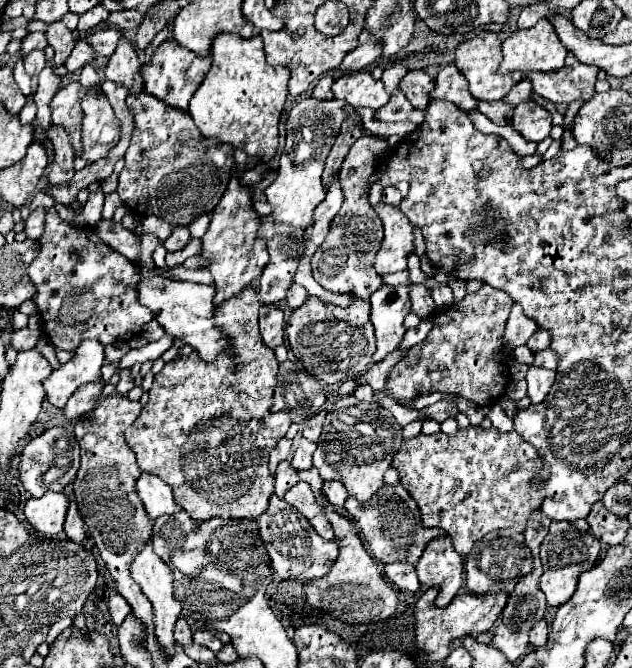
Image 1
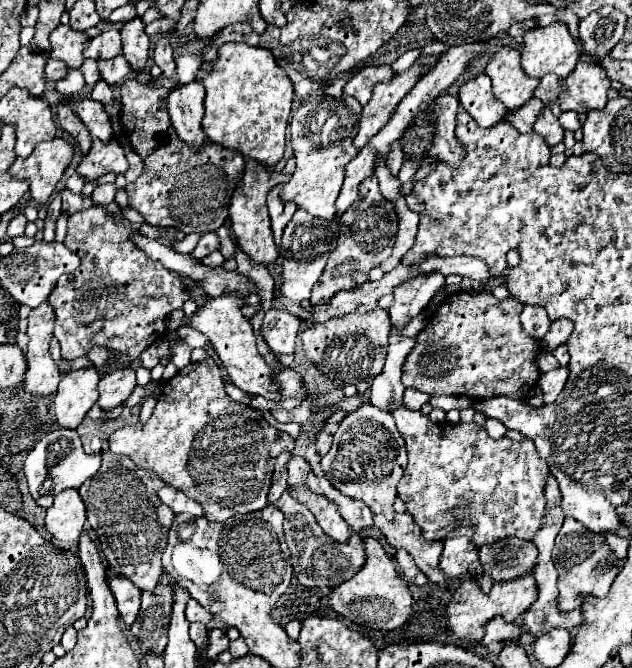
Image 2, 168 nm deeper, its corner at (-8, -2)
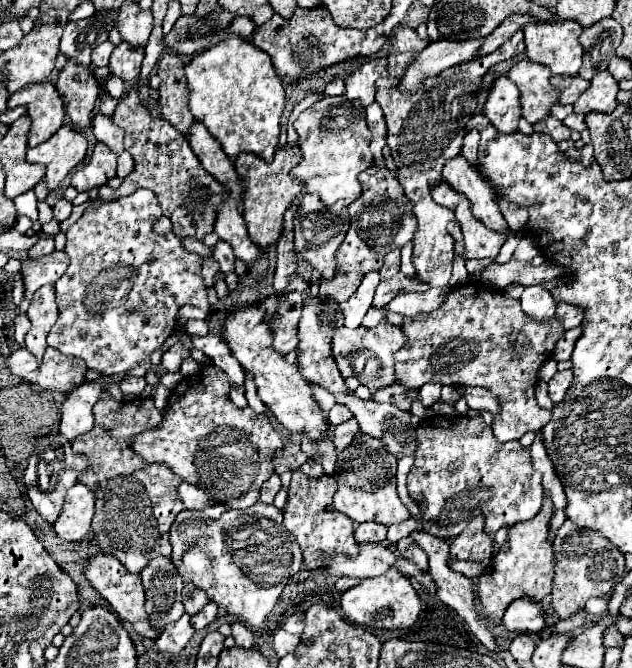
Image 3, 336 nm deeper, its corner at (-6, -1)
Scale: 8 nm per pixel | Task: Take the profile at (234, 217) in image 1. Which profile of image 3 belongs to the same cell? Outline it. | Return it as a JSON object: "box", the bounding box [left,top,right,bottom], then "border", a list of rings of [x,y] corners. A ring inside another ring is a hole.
{"box":[235,144,303,246],"border":[[[297,144],[279,146],[275,152],[275,160],[271,164],[267,164],[263,158],[251,152],[239,154],[235,160],[237,174],[243,178],[243,182],[247,182],[247,192],[243,198],[243,218],[247,222],[251,240],[259,246],[271,246],[281,238],[283,216],[287,208],[293,204],[293,200],[303,192],[303,182],[291,176],[291,170],[299,164],[299,160],[301,160],[301,150]]]}

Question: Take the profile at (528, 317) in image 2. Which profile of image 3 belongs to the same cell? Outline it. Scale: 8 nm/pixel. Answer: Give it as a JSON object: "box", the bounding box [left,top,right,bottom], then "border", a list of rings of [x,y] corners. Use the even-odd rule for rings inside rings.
{"box":[521,286,557,320],"border":[[[529,286],[521,294],[521,306],[527,316],[533,320],[547,320],[555,314],[557,302],[551,298],[551,292],[547,286]]]}

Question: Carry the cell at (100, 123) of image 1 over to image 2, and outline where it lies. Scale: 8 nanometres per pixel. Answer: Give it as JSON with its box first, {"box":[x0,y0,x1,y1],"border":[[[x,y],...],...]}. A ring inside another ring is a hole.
{"box":[77,139,127,181],"border":[[[95,139],[87,157],[77,165],[77,173],[87,181],[93,181],[105,173],[125,173],[125,171],[127,159],[117,139],[111,139],[109,143]]]}

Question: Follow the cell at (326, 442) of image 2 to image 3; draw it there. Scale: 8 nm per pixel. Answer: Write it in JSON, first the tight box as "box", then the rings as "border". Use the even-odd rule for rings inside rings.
{"box":[333,418,359,452],"border":[[[355,418],[339,424],[335,428],[335,434],[333,434],[333,444],[335,444],[337,452],[343,452],[353,442],[353,438],[357,436],[357,432],[359,432],[359,424],[357,424]]]}

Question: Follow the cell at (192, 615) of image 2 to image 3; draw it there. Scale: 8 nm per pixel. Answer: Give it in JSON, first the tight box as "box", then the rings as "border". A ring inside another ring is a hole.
{"box":[183,582,209,614],"border":[[[185,582],[183,586],[183,606],[187,614],[197,614],[205,604],[209,602],[207,594],[203,594],[203,590],[199,590],[197,586],[191,586],[191,582]]]}

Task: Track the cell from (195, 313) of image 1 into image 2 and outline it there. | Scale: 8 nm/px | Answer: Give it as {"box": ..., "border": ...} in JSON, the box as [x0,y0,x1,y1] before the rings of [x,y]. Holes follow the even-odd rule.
{"box":[187,293,281,401],"border":[[[223,293],[219,297],[211,297],[207,299],[195,313],[193,317],[187,321],[189,327],[201,331],[207,339],[209,345],[215,349],[215,353],[221,359],[223,369],[229,375],[229,381],[233,385],[237,385],[239,389],[251,393],[251,395],[263,395],[265,399],[273,399],[279,401],[281,395],[277,393],[279,387],[273,383],[273,371],[265,365],[263,357],[259,355],[257,347],[255,347],[255,335],[253,329],[249,325],[249,321],[245,319],[245,315],[241,313],[243,307],[243,299],[235,293]]]}

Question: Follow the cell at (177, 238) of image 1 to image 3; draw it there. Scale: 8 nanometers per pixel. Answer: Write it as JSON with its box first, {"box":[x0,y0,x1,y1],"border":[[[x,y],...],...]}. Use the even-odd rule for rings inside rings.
{"box":[213,242,235,274],"border":[[[217,242],[215,244],[215,252],[213,252],[213,258],[219,262],[221,266],[221,272],[223,274],[229,274],[229,272],[235,272],[235,254],[233,250],[227,246],[227,242]]]}

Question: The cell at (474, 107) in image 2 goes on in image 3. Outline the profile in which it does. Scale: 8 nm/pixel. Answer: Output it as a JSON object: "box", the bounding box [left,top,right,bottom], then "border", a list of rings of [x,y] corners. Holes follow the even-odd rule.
{"box":[485,76,523,134],"border":[[[501,76],[491,88],[485,116],[501,132],[511,134],[519,130],[519,118],[523,116],[519,108],[519,88],[507,76]]]}

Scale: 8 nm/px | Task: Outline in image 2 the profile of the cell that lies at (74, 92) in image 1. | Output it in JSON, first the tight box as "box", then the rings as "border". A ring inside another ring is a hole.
{"box":[75,97,115,143],"border":[[[89,97],[81,99],[75,105],[75,113],[85,123],[85,127],[89,129],[91,137],[97,137],[97,139],[101,139],[101,141],[107,143],[115,135],[115,131],[111,129],[109,115],[107,115],[103,103],[99,103],[95,99],[89,99]]]}

